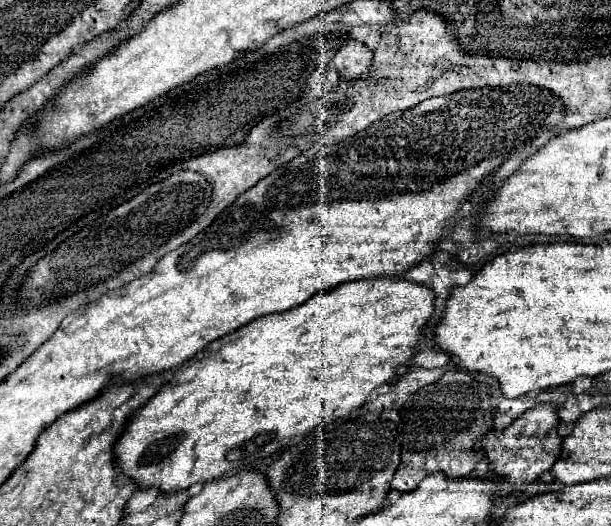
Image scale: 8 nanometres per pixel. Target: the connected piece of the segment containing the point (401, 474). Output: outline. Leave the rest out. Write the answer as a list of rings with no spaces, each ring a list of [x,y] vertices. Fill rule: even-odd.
[[[447,371],[439,381],[409,395],[399,409],[399,417],[401,465],[391,481],[391,491],[407,493],[415,489],[421,479],[439,471],[443,471],[447,479],[467,477],[483,457],[481,451],[473,451],[475,441],[493,427],[489,387],[473,381],[463,371]]]

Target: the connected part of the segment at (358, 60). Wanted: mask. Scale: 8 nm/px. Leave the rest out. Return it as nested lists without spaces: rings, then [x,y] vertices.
[[[349,39],[345,43],[345,51],[337,51],[337,55],[333,57],[335,69],[347,81],[355,81],[369,75],[371,61],[373,61],[373,51],[365,43],[359,43],[355,39]]]

